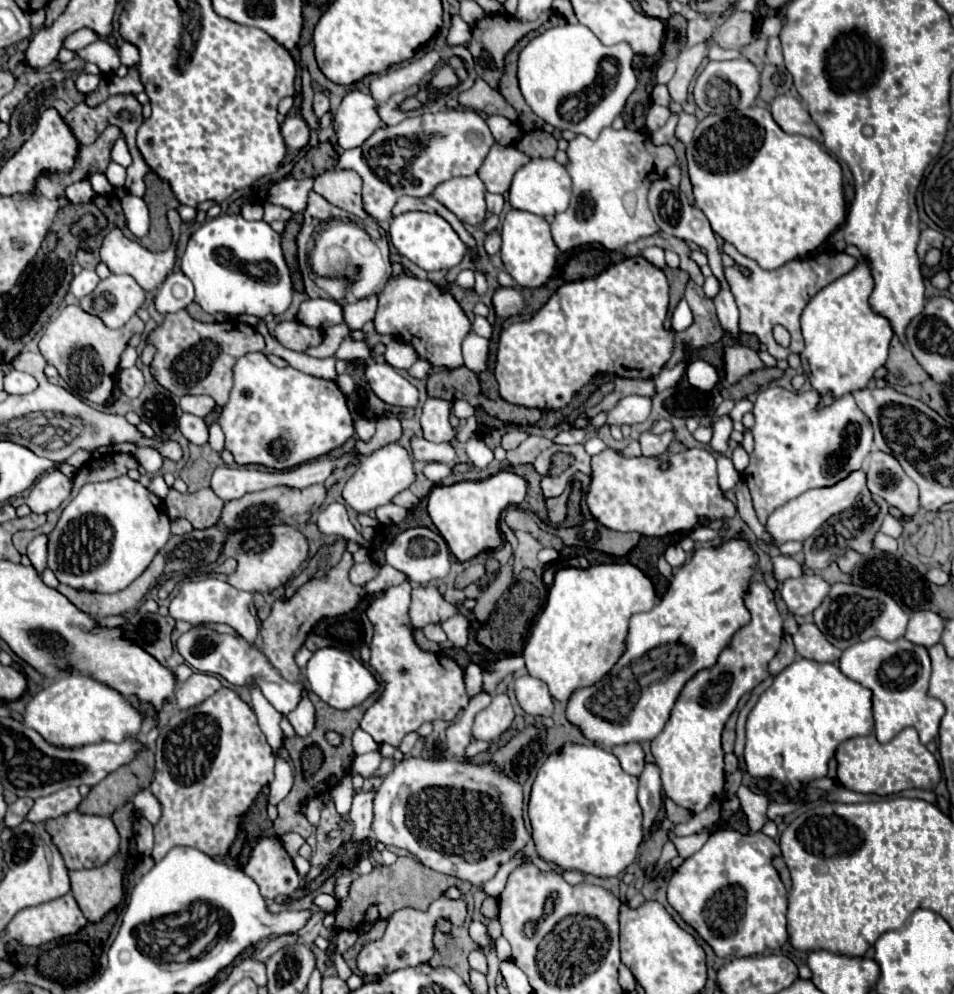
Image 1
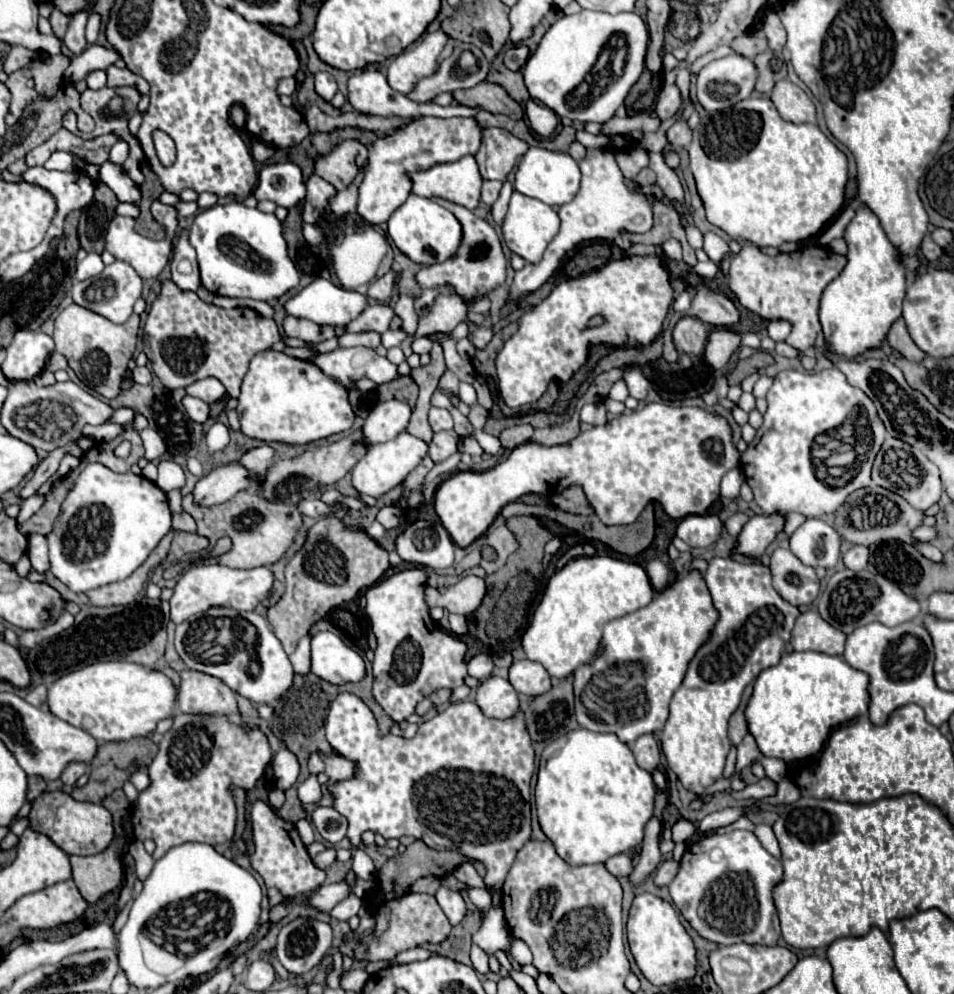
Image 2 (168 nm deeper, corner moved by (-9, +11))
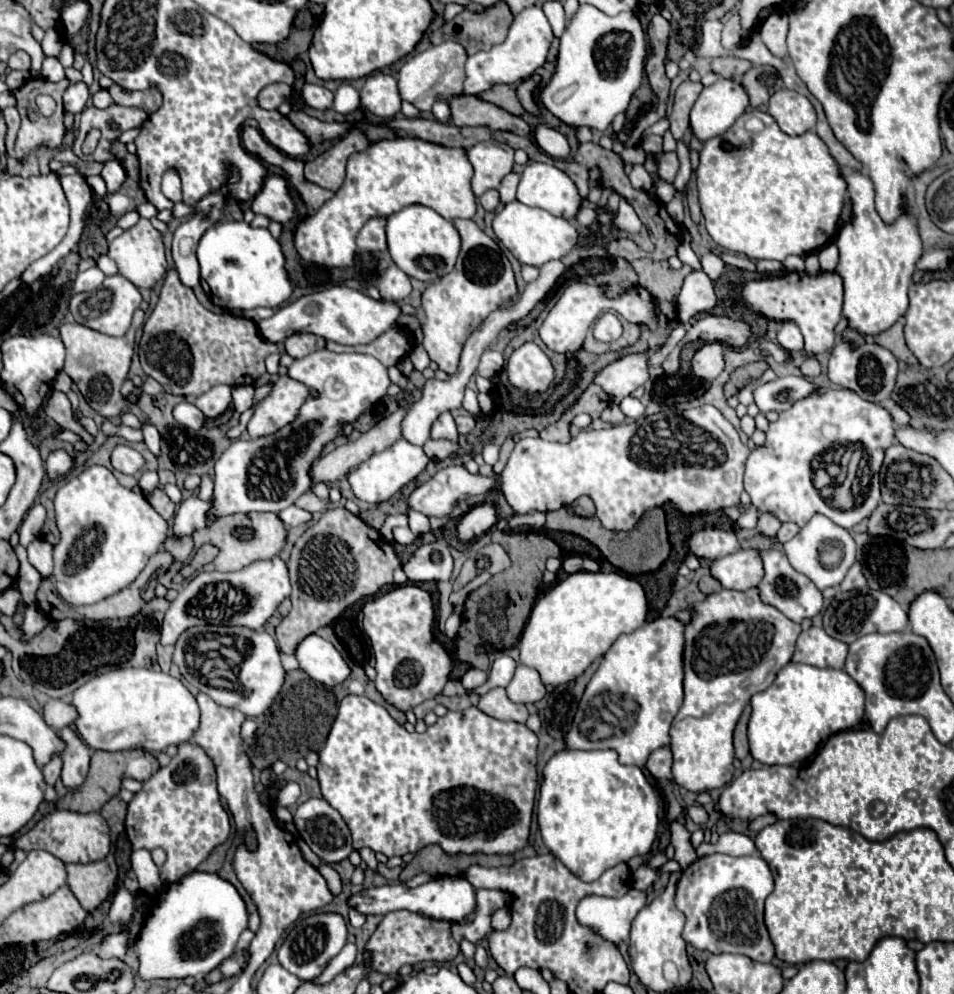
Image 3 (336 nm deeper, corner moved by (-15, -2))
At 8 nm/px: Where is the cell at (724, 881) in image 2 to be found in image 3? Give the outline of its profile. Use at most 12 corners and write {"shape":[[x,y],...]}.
{"shape":[[711,854],[683,870],[685,942],[771,962],[761,856]]}

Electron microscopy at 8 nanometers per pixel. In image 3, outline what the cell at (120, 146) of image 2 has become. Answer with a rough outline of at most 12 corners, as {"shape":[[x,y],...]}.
{"shape":[[105,162],[101,176],[109,192],[117,192],[125,182],[119,162]]}

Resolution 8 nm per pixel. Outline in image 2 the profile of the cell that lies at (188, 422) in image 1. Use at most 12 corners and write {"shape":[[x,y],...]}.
{"shape":[[185,395],[183,403],[187,415],[197,423],[209,417],[209,405],[197,397]]}

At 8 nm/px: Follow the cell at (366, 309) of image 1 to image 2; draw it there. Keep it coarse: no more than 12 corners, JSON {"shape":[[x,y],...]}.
{"shape":[[387,271],[369,285],[367,297],[389,301],[395,285],[395,271]]}

